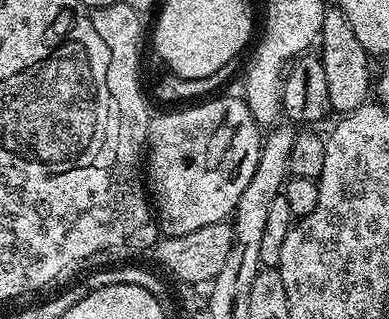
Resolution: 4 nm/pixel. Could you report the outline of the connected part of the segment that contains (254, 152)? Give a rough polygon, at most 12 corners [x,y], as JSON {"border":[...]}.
{"border":[[243,97],[157,113],[163,237],[229,219],[261,152]]}

